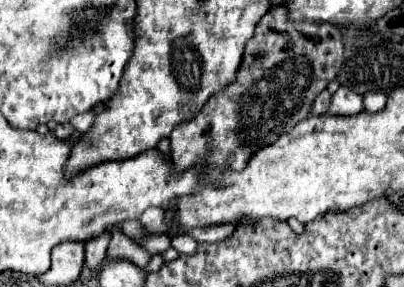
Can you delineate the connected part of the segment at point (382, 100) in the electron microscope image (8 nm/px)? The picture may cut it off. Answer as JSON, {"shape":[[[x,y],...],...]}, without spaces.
{"shape":[[[370,91],[364,95],[364,109],[366,111],[382,111],[386,105],[386,95],[380,91]]]}

